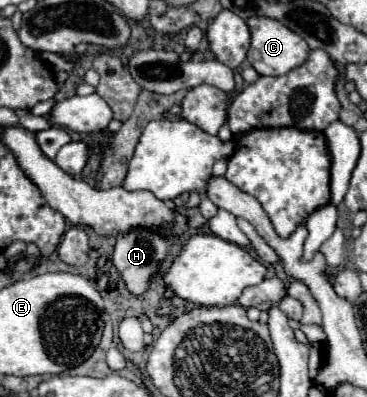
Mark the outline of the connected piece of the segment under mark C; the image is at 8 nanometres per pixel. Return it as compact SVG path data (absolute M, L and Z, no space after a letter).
M251 17L247 19L249 31L251 31L251 47L247 53L247 61L259 75L267 77L277 77L285 75L295 67L301 67L307 61L309 47L303 37L295 35L291 29L287 29L283 23L269 19L269 17Z

